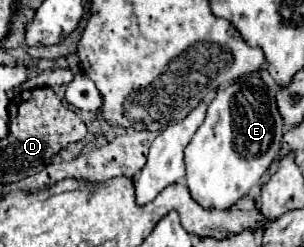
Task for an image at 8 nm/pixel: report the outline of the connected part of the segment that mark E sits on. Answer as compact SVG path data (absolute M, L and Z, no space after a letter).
M249 77L219 89L207 107L203 125L185 149L187 187L205 209L227 209L245 197L269 169L283 147L283 117L275 103L275 91L261 79Z

